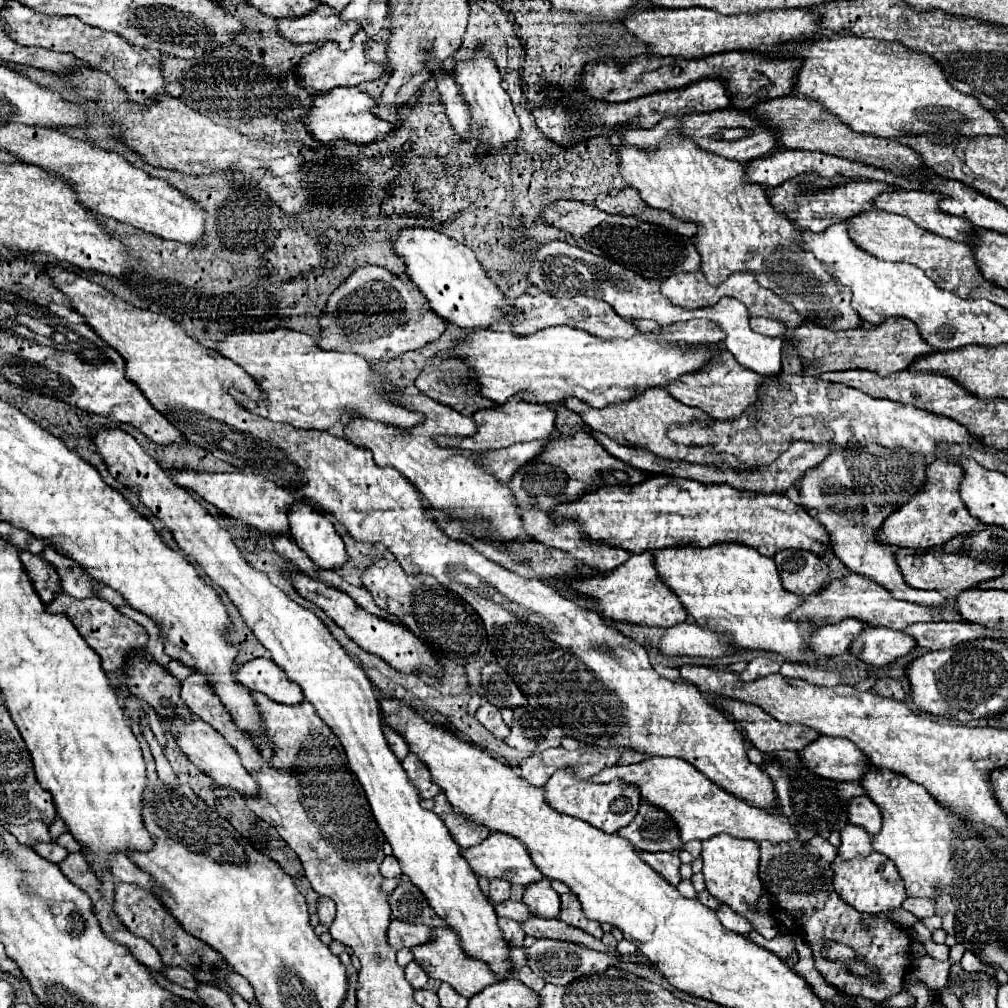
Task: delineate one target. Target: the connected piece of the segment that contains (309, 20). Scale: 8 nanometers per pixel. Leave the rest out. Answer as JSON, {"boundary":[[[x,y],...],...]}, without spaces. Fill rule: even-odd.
{"boundary":[[[312,12],[300,18],[278,20],[278,34],[292,44],[318,44],[322,40],[332,40],[336,44],[350,42],[350,38],[360,30],[358,24],[342,24],[338,14]]]}

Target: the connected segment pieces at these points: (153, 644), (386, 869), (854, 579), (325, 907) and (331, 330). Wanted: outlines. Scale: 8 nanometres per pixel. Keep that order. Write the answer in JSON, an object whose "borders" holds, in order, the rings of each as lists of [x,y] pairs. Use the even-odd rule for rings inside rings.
{"borders":[[[[126,606],[126,610],[120,610],[120,612],[126,614],[128,618],[132,618],[134,622],[138,622],[140,626],[146,628],[146,632],[148,632],[148,636],[150,636],[150,640],[148,640],[148,644],[146,644],[146,650],[150,652],[150,656],[154,656],[156,660],[160,660],[160,662],[166,666],[172,658],[164,654],[164,644],[162,644],[162,640],[160,640],[160,630],[158,630],[158,626],[156,626],[148,616],[140,614],[138,610],[134,610],[134,608],[130,608],[130,606]]],[[[386,856],[380,864],[380,874],[384,874],[384,878],[398,878],[402,874],[398,860],[394,856]]],[[[846,574],[844,578],[832,580],[828,586],[824,586],[824,590],[820,590],[818,594],[806,596],[804,602],[800,604],[800,608],[796,608],[788,620],[792,622],[808,622],[808,624],[838,624],[846,618],[856,618],[868,626],[884,626],[890,630],[904,630],[916,622],[932,622],[932,620],[956,620],[960,622],[960,614],[956,610],[956,606],[948,604],[942,610],[932,610],[932,608],[924,608],[912,602],[902,602],[902,600],[892,600],[892,596],[888,596],[888,592],[884,592],[884,588],[880,588],[880,584],[860,576],[860,574]]],[[[320,898],[318,900],[318,918],[320,918],[320,924],[330,926],[332,920],[334,920],[334,914],[336,914],[336,906],[332,904],[332,900],[330,898]]],[[[380,266],[354,270],[328,298],[326,310],[320,316],[322,336],[316,340],[318,348],[356,352],[368,362],[388,362],[438,340],[448,326],[446,320],[432,312],[426,296],[412,282],[390,282],[392,278],[394,274]]]]}

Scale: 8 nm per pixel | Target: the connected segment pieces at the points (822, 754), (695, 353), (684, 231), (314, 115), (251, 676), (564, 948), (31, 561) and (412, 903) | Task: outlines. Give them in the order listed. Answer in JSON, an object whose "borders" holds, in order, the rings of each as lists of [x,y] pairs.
{"borders":[[[[818,736],[812,744],[798,750],[798,758],[816,776],[840,782],[858,782],[870,768],[868,758],[856,744],[832,736]]],[[[564,326],[544,328],[530,336],[476,328],[458,340],[450,354],[468,364],[470,378],[478,384],[480,394],[494,404],[504,404],[512,396],[534,404],[562,402],[566,396],[576,396],[594,408],[630,400],[648,388],[700,370],[710,360],[704,346],[688,350],[686,342],[666,342],[652,334],[602,342],[588,332]]],[[[624,188],[616,196],[598,196],[594,206],[602,212],[608,214],[622,214],[622,216],[634,216],[638,220],[662,226],[674,234],[692,238],[696,234],[696,226],[688,224],[684,220],[676,220],[674,216],[668,216],[668,212],[658,212],[648,208],[642,200],[640,194],[634,188]]],[[[334,88],[314,98],[302,122],[306,130],[312,134],[312,138],[322,144],[334,144],[336,140],[344,140],[352,144],[370,144],[394,132],[392,128],[388,128],[388,124],[384,124],[384,120],[376,120],[376,116],[372,116],[370,112],[372,104],[376,104],[376,100],[366,92],[362,92],[360,88]]],[[[256,658],[242,664],[236,672],[236,680],[254,692],[266,694],[278,704],[300,704],[304,700],[300,686],[290,682],[286,672],[270,658]]],[[[548,938],[536,940],[530,948],[526,948],[526,960],[534,974],[538,974],[540,978],[544,978],[544,982],[550,982],[554,986],[566,986],[572,980],[590,972],[604,972],[608,966],[618,962],[612,960],[610,956],[604,956],[602,952],[592,952],[588,948],[580,948],[578,944],[568,944],[568,942],[548,940]]],[[[20,552],[20,558],[22,558],[22,564],[24,564],[28,576],[32,578],[34,588],[40,594],[42,602],[50,604],[54,600],[54,596],[58,592],[62,592],[60,576],[52,568],[52,564],[48,564],[42,556],[34,556],[30,552]]],[[[410,880],[400,882],[390,894],[388,902],[392,906],[392,918],[396,920],[426,926],[444,926],[444,920],[436,916],[436,912],[432,912],[424,894]]]]}

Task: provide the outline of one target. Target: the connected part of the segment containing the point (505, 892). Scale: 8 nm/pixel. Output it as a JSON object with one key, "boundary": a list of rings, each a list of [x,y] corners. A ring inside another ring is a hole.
{"boundary":[[[490,880],[490,900],[494,904],[502,904],[510,898],[510,884],[504,880]]]}

